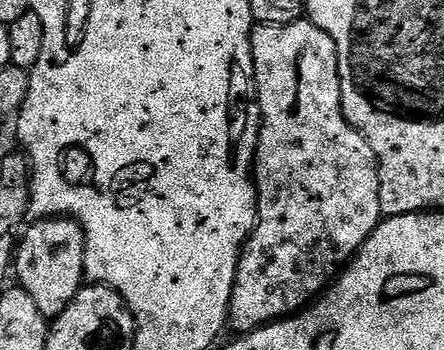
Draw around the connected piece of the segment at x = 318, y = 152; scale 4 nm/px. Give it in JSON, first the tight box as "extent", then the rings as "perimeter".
{"extent":[228,18,383,334],"perimeter":[[[303,18],[297,20],[294,24],[258,24],[250,33],[250,45],[252,46],[252,54],[254,55],[254,86],[256,89],[256,99],[258,102],[258,111],[260,113],[260,127],[258,129],[258,151],[254,154],[254,166],[252,175],[254,177],[254,186],[258,190],[258,222],[254,225],[254,233],[251,234],[246,245],[240,250],[238,257],[238,269],[236,270],[236,278],[234,279],[234,289],[232,290],[232,298],[230,299],[230,315],[228,317],[229,327],[235,328],[235,333],[245,334],[247,332],[255,332],[258,328],[263,328],[266,324],[273,324],[274,321],[283,319],[291,314],[297,314],[307,307],[315,298],[322,295],[324,289],[339,275],[340,270],[345,269],[346,265],[353,260],[355,254],[364,246],[367,238],[374,233],[374,229],[378,227],[383,219],[380,210],[380,178],[378,177],[378,159],[372,150],[372,146],[368,146],[368,142],[360,133],[353,128],[344,118],[344,110],[342,109],[342,95],[340,94],[340,74],[338,73],[338,55],[336,54],[336,42],[332,42],[332,38],[328,34],[324,34],[324,30],[320,30],[309,19]]]}

